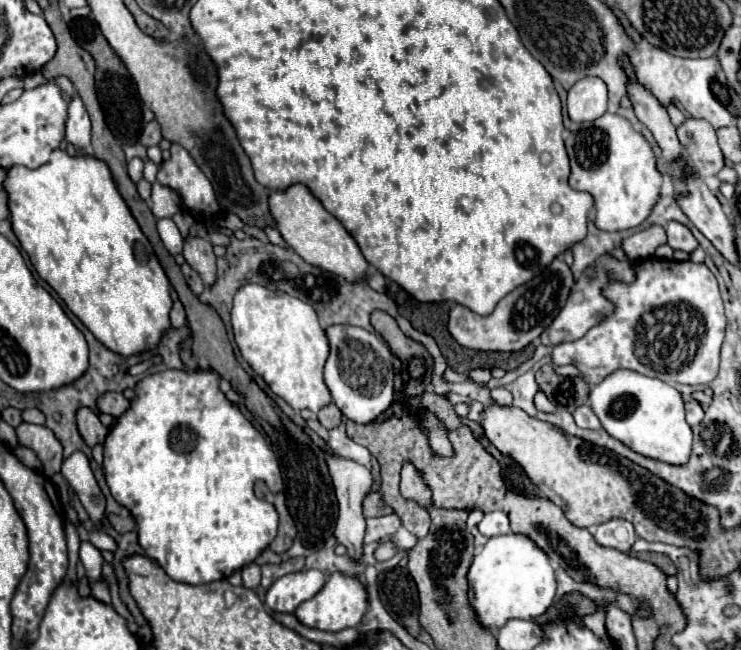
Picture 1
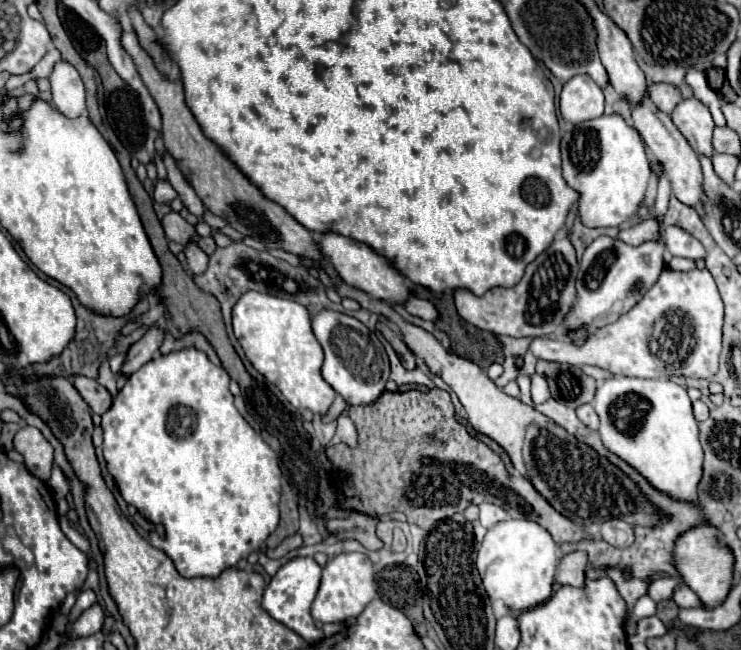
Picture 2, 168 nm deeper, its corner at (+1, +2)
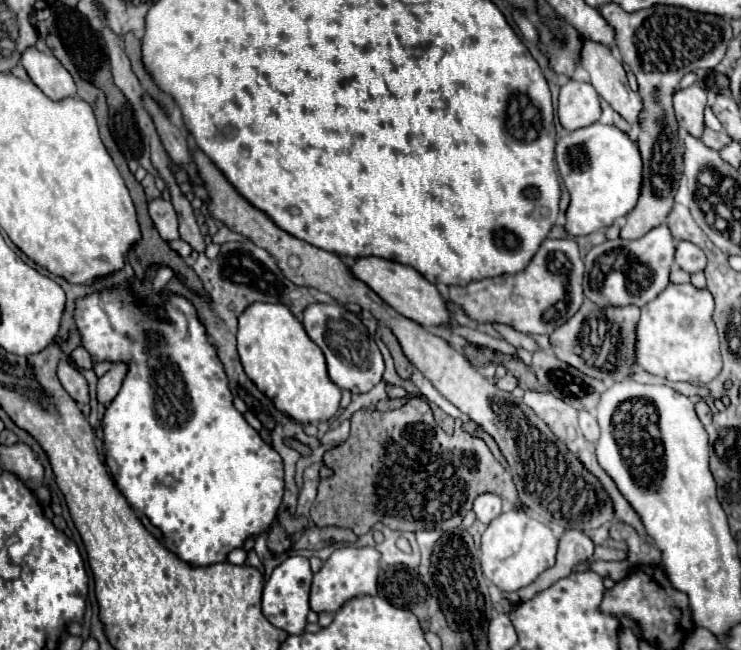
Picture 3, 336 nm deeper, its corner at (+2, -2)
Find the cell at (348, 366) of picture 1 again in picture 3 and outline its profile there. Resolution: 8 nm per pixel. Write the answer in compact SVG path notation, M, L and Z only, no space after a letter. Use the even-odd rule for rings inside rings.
M312 304L304 310L302 324L312 342L322 348L328 364L328 376L338 388L350 390L352 394L364 394L382 380L382 354L358 316L346 318L346 310L338 304Z

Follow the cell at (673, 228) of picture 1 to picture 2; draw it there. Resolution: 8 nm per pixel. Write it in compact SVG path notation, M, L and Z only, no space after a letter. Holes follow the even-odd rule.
M665 226L663 240L665 240L667 250L669 250L673 256L689 258L689 260L705 258L705 248L703 248L703 244L701 244L697 238L693 238L691 234L687 234L685 230L677 228L677 226Z

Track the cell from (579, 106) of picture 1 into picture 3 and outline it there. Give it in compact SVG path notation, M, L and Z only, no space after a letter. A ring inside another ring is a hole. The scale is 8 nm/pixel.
M568 80L560 88L558 120L566 130L578 130L600 120L600 96L590 82Z

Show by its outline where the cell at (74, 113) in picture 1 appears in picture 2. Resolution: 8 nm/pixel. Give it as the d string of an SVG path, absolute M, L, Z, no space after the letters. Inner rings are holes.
M65 60L57 62L53 66L49 82L51 82L53 104L57 106L59 112L63 112L69 118L77 118L87 112L85 88L83 88L81 76L69 62L65 62Z

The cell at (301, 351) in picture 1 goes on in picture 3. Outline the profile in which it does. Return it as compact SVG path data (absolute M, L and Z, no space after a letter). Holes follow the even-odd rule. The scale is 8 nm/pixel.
M250 304L238 318L238 354L250 380L300 424L326 422L336 416L340 388L330 382L322 350L308 338L304 326L282 304Z

